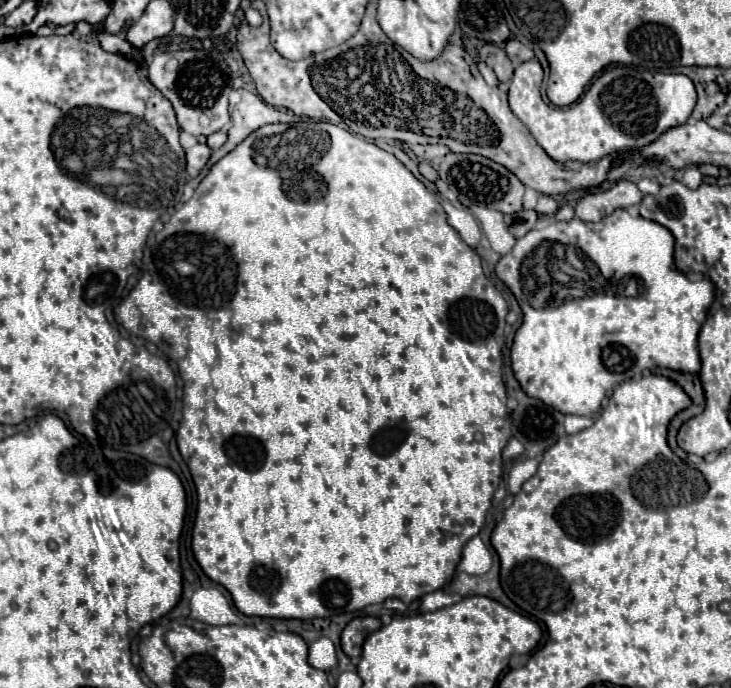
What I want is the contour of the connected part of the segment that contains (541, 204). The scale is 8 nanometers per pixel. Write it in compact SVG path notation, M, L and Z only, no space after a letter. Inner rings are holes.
M540 195L538 197L538 205L536 205L536 213L540 213L540 215L554 215L556 213L556 201L552 201L552 197Z

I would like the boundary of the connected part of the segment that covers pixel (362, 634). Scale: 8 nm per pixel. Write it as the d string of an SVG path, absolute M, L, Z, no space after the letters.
M352 619L344 631L342 631L342 651L350 657L350 659L356 659L360 657L362 653L362 643L366 639L368 631L366 627L362 625L362 619Z

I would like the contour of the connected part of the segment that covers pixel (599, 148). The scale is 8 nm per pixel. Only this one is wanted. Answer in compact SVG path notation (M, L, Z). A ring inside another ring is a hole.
M530 59L530 61L518 65L514 71L514 77L510 81L508 103L510 103L512 113L528 127L528 131L534 135L538 145L558 163L566 163L566 161L592 163L592 161L598 161L620 149L646 147L652 141L656 141L670 127L684 125L696 105L696 87L694 87L692 79L682 73L648 73L644 69L618 65L618 67L606 69L590 85L590 89L585 92L584 97L565 107L556 107L542 101L540 88L543 77L544 70L536 59Z

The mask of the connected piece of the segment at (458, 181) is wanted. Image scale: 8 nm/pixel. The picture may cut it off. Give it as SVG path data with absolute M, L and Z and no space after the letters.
M448 153L438 167L438 175L450 187L454 185L458 189L458 199L464 207L478 205L478 207L500 211L500 213L518 213L522 209L524 185L518 181L518 177L514 173L510 173L506 167L490 161L488 157Z

